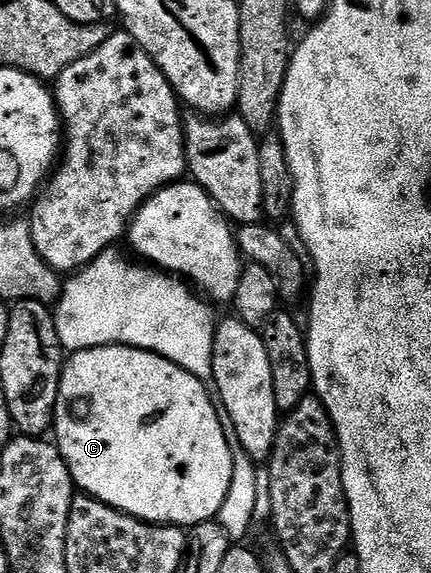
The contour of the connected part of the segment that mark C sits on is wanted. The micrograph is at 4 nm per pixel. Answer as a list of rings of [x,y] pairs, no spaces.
[[[94,346],[88,350],[74,351],[63,363],[63,375],[55,405],[53,438],[69,468],[71,481],[82,493],[89,494],[113,508],[123,510],[143,522],[190,528],[202,522],[218,519],[221,504],[225,504],[225,496],[229,496],[229,484],[233,480],[233,456],[229,448],[229,440],[225,440],[225,432],[221,428],[220,413],[220,407],[212,391],[202,380],[185,372],[185,368],[165,360],[160,354],[138,350],[136,346]]]

